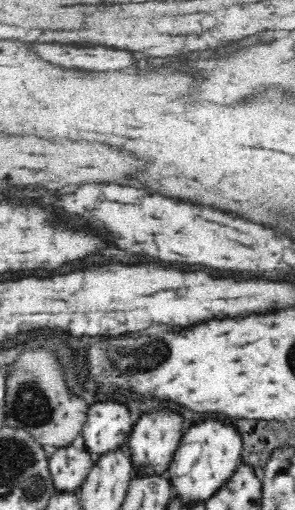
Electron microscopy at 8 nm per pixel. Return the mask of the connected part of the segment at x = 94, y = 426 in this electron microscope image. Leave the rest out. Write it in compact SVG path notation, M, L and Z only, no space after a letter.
M111 398L93 403L88 408L79 444L94 461L117 449L126 450L135 417L131 418L129 410Z

